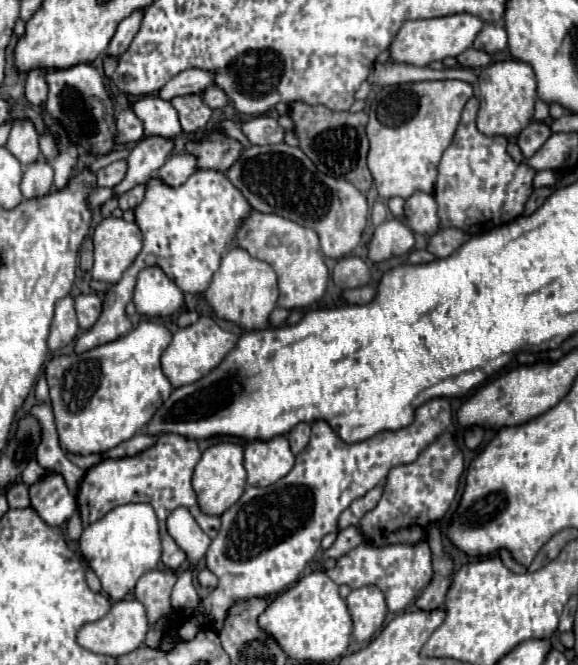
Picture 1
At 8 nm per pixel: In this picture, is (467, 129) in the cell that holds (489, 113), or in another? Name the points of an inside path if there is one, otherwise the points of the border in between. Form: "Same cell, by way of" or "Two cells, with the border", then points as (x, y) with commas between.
Two cells, with the border (477, 95), (480, 100), (480, 108), (478, 111), (476, 122), (478, 131), (481, 131), (484, 135), (487, 136), (504, 136), (508, 139)

